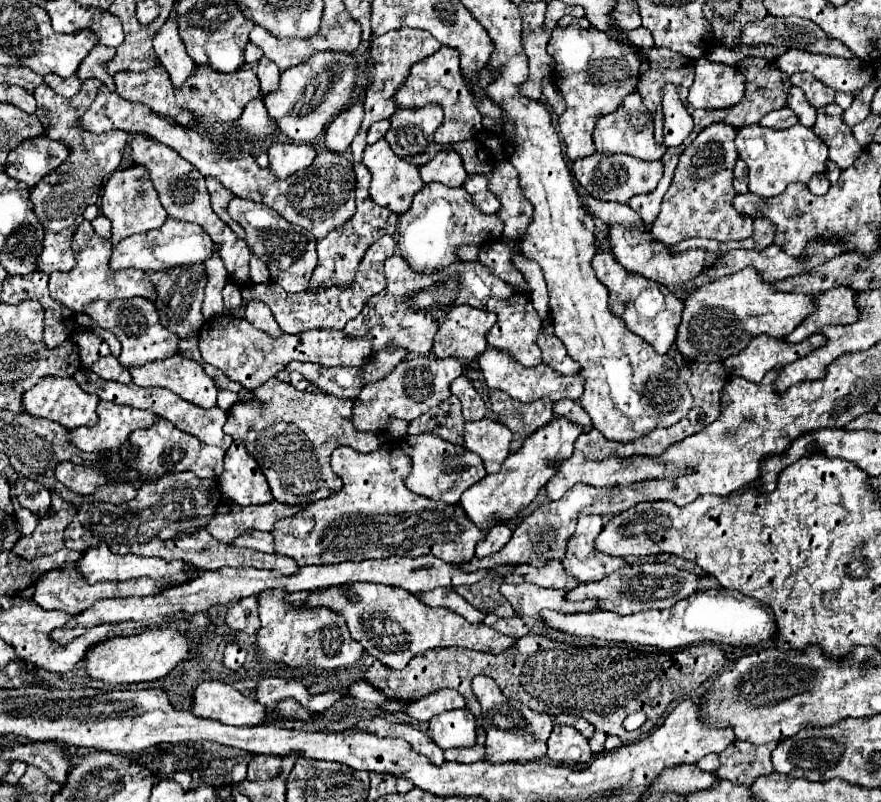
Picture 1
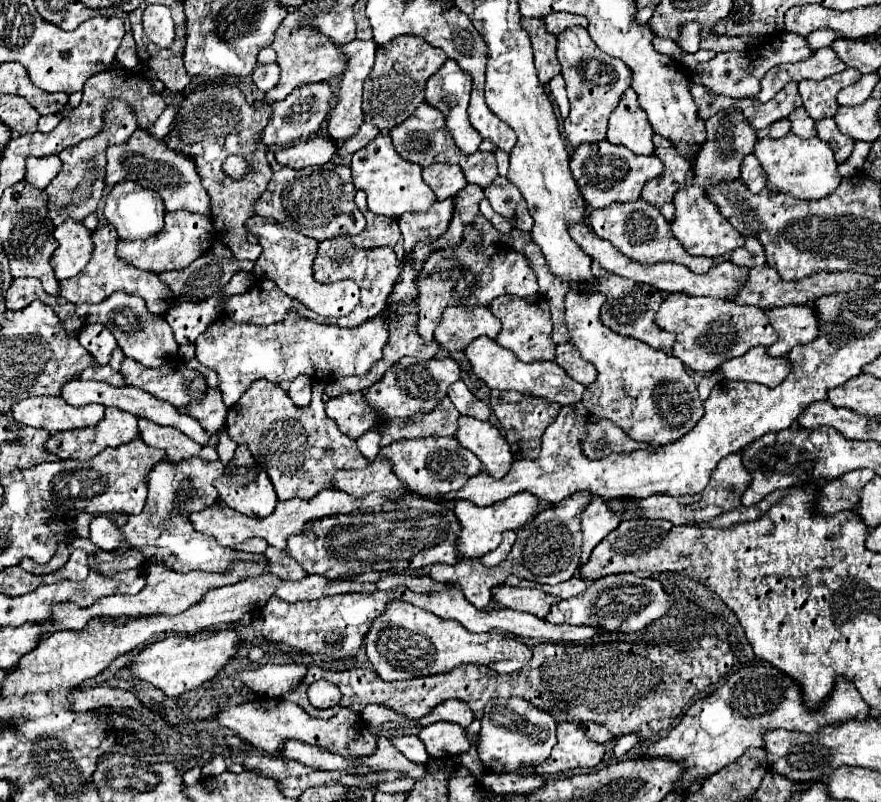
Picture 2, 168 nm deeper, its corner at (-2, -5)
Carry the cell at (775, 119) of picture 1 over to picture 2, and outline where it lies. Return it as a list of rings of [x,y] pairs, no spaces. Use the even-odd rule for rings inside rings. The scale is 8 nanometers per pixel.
[[[783,118],[783,120],[777,120],[763,130],[757,130],[757,136],[759,138],[783,138],[789,132],[791,132],[791,122],[787,118]]]

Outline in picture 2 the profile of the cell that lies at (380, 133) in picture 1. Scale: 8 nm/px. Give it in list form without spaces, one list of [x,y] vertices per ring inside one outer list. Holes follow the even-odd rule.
[[[363,124],[361,128],[359,128],[359,132],[353,136],[353,138],[349,138],[347,142],[343,142],[341,146],[339,146],[339,150],[337,150],[337,154],[339,156],[349,156],[349,154],[355,154],[357,150],[361,150],[361,148],[365,148],[375,136],[379,134],[379,130],[375,128],[375,126],[369,126],[369,124]]]

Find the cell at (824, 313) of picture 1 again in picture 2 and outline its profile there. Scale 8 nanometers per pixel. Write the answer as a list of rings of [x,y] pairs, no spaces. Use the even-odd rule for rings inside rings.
[[[813,304],[767,308],[769,322],[779,334],[779,340],[767,348],[771,356],[785,356],[797,344],[809,344],[819,334],[819,316]]]

